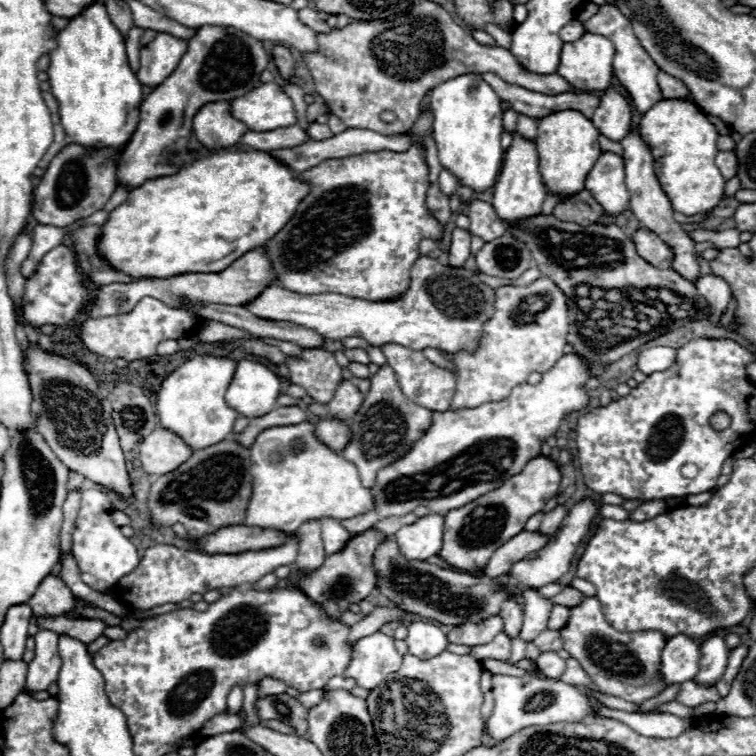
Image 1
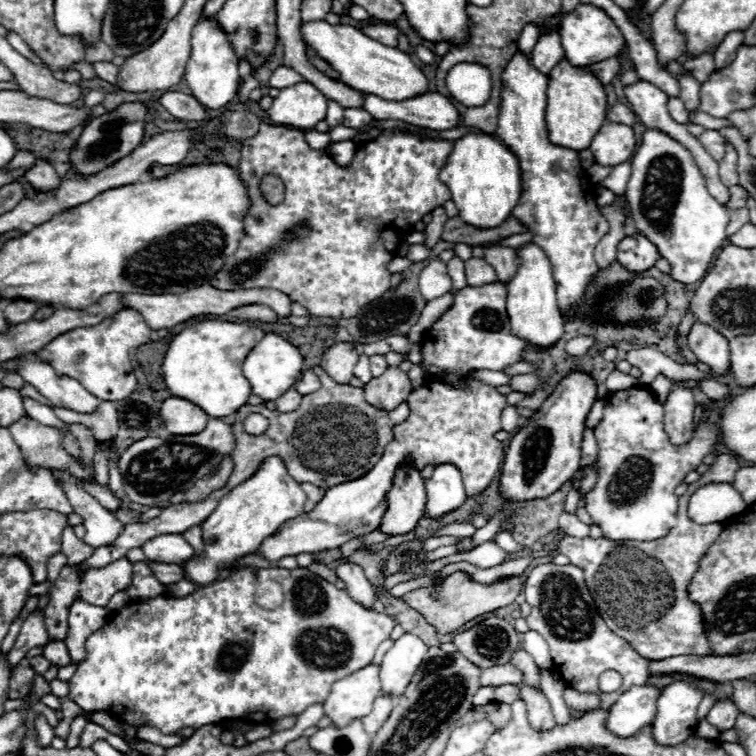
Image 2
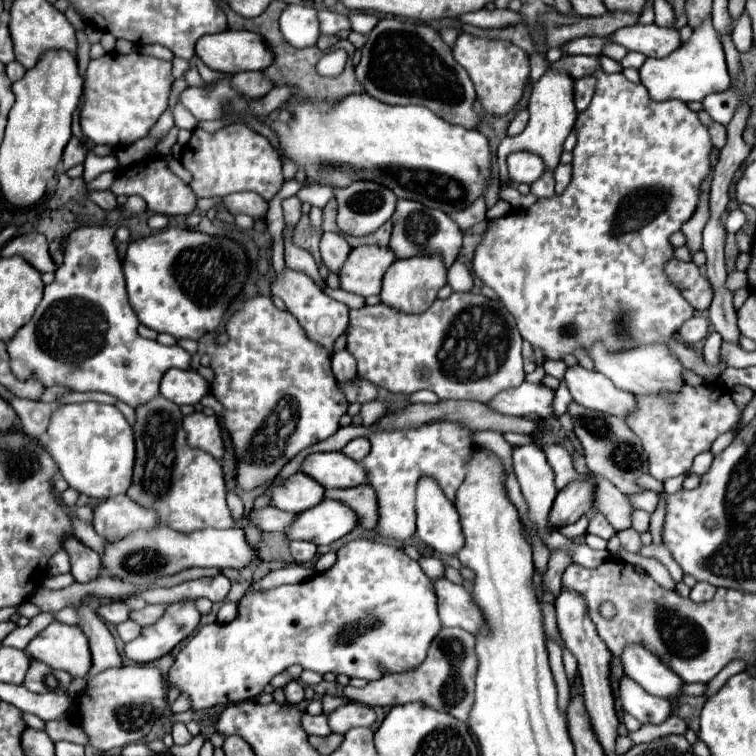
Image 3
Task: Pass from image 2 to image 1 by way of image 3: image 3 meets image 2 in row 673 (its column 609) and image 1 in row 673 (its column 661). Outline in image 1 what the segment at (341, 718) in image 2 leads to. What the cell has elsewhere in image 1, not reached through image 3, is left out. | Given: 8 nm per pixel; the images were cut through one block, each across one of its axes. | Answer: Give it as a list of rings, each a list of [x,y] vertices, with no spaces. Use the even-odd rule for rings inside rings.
[[[376,632],[364,636],[354,644],[352,660],[344,676],[352,676],[356,686],[364,690],[374,690],[386,676],[396,672],[402,664],[402,654],[394,648],[394,638]]]

